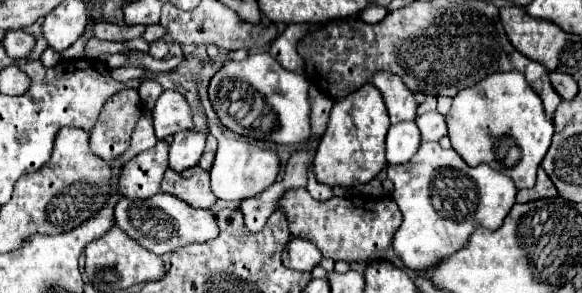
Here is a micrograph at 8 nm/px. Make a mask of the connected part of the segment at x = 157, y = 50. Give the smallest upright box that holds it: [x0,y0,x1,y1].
[150,40,170,60]

